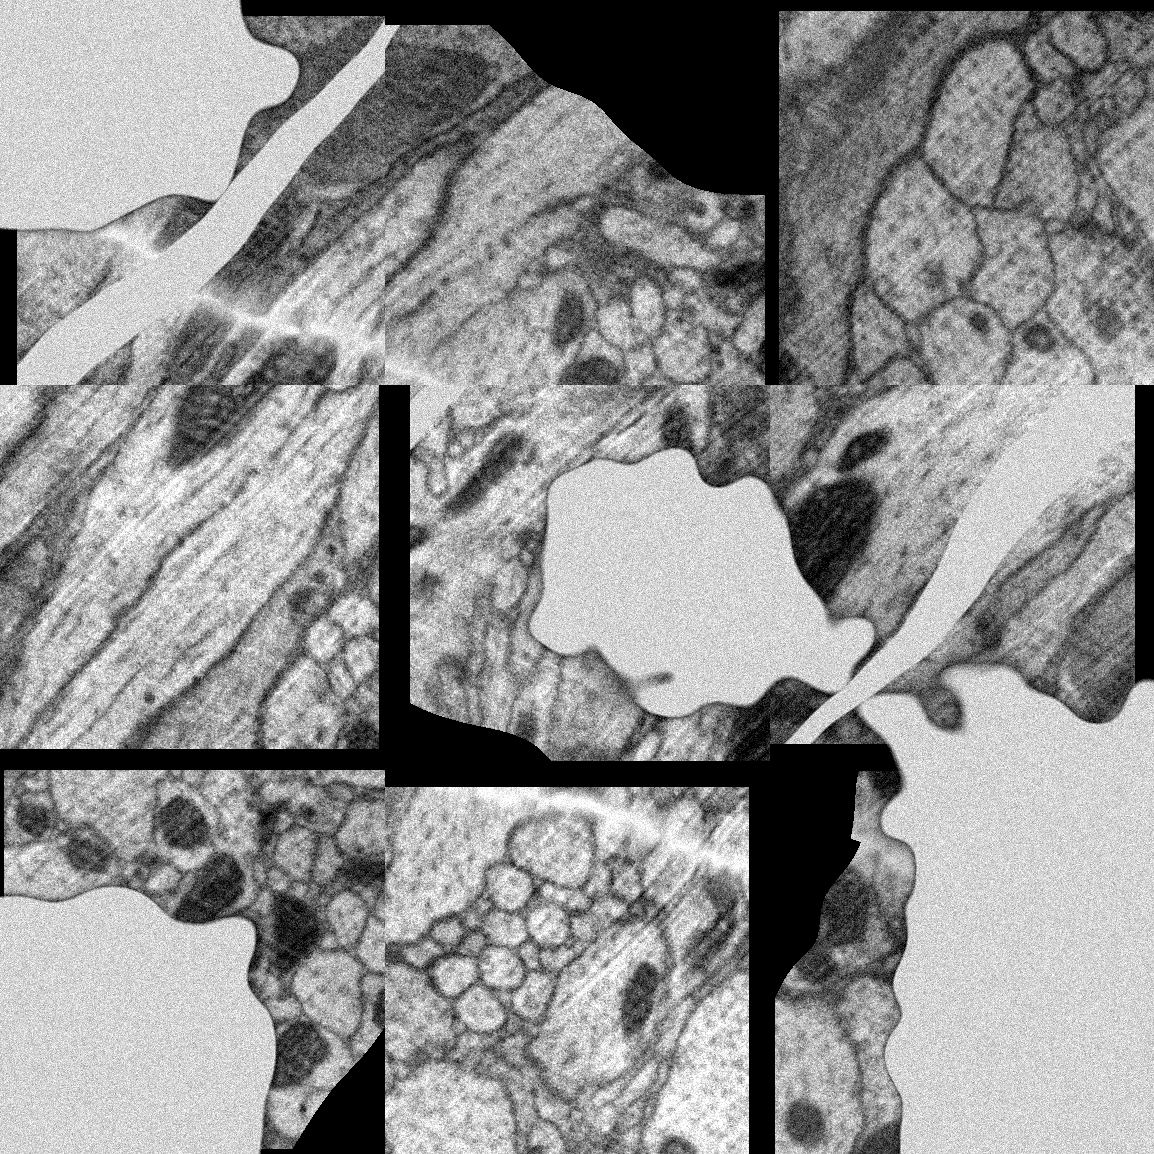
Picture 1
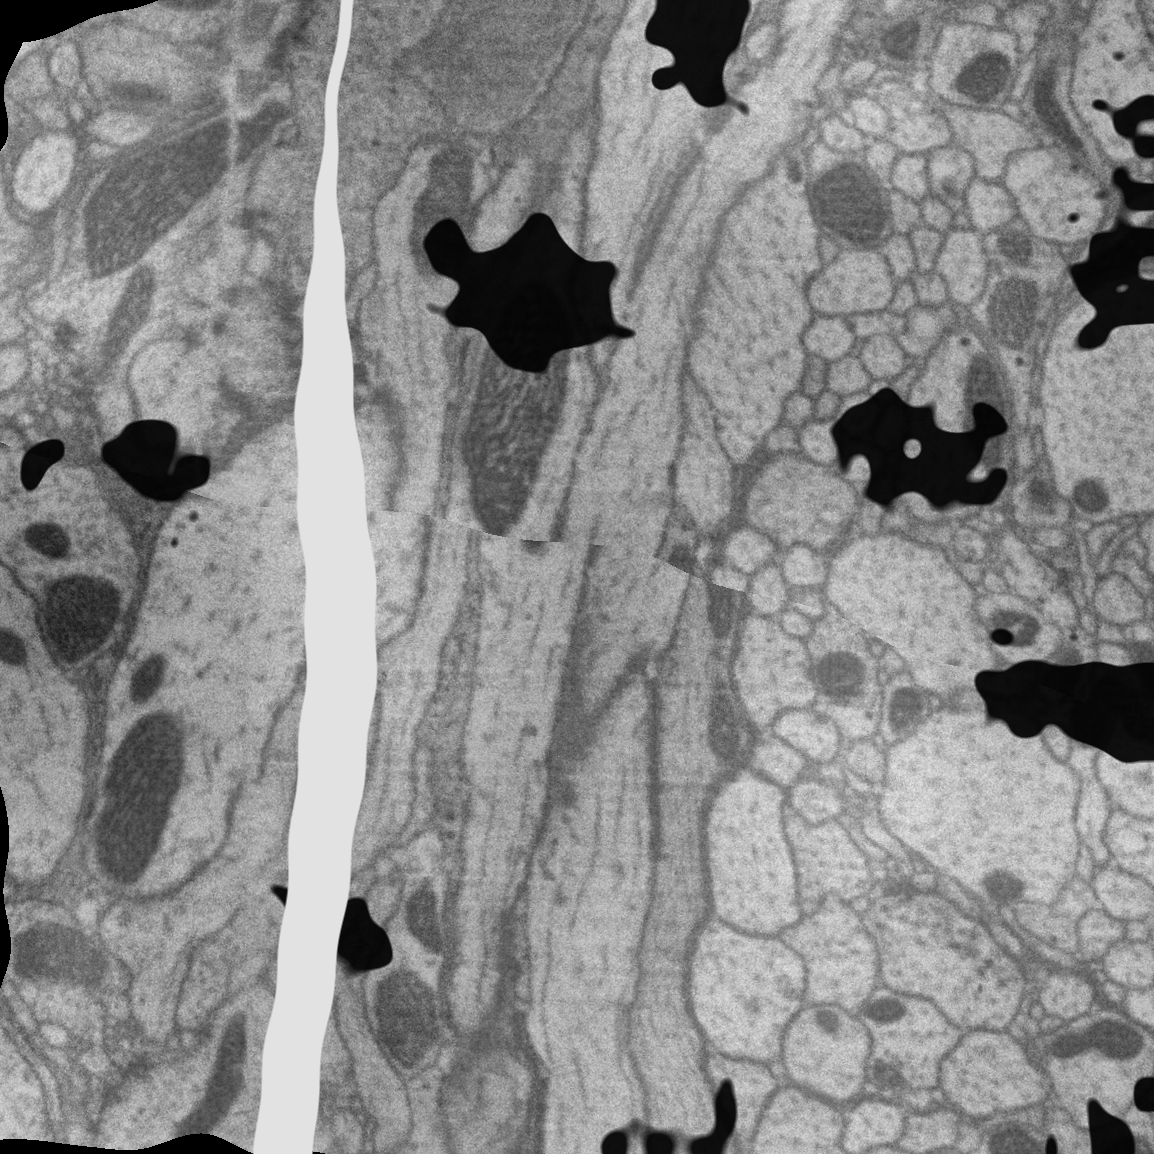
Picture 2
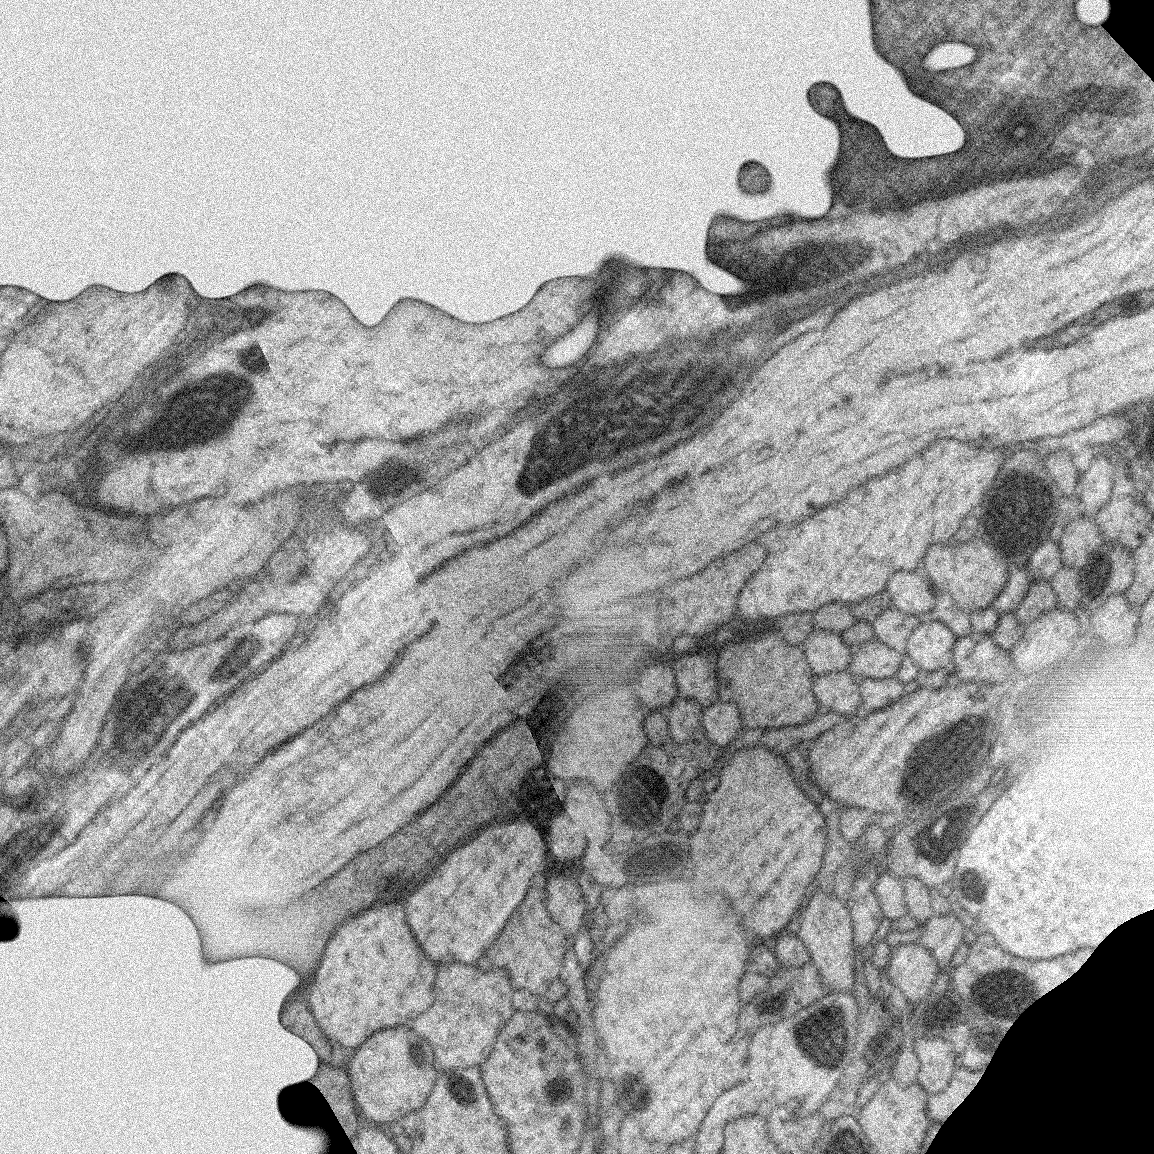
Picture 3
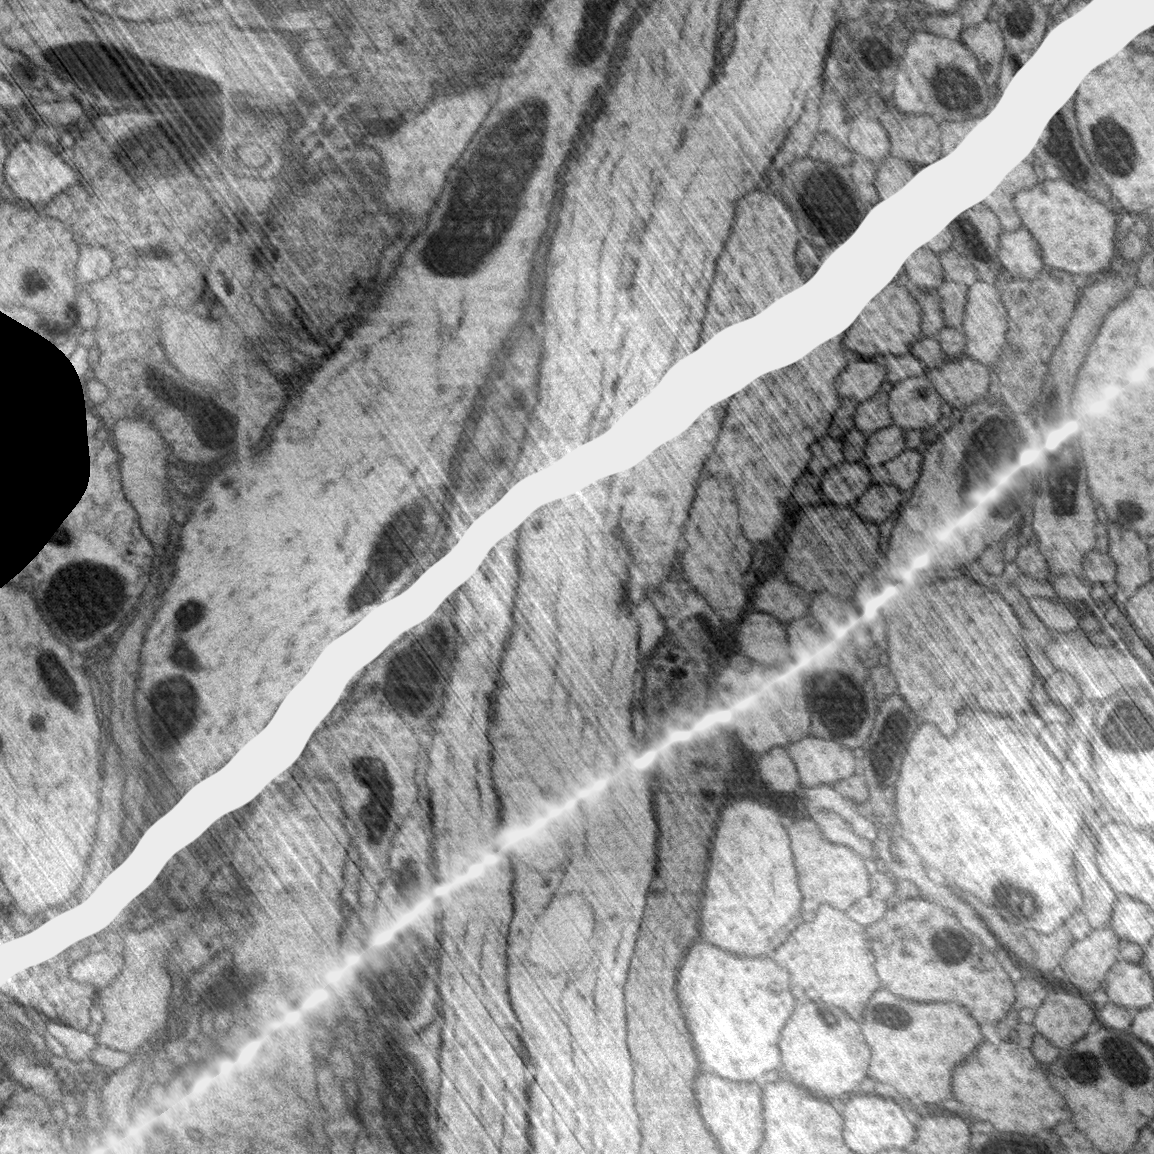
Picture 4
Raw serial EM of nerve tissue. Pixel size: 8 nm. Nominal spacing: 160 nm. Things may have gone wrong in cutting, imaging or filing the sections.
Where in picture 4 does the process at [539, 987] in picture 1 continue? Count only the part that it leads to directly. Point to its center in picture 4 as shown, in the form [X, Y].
[904, 473]

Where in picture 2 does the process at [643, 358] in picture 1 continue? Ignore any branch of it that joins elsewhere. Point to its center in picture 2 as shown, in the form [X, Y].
[881, 156]

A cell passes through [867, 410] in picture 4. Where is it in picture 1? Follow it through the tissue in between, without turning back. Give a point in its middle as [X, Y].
[509, 930]

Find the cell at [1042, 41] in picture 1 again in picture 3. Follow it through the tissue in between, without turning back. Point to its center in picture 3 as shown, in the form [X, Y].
[568, 837]

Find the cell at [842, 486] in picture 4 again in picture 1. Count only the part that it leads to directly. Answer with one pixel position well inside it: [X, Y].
[453, 975]

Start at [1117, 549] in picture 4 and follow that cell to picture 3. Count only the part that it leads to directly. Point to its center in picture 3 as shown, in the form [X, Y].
[941, 935]

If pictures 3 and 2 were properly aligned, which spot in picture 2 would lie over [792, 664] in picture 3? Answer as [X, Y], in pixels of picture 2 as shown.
[820, 479]

